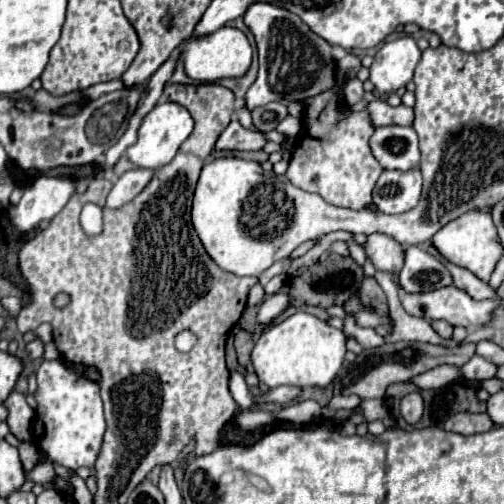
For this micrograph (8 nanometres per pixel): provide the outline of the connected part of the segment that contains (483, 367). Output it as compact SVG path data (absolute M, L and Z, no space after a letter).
M473 356L463 368L461 368L463 376L469 380L483 380L483 378L493 378L497 372L497 364L481 358L481 356Z

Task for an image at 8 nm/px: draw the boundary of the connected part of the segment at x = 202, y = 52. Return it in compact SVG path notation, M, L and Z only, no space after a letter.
M223 26L217 32L203 36L203 38L189 38L179 48L181 60L185 64L185 72L189 78L199 82L217 82L221 78L241 78L251 66L253 60L253 48L247 40L247 36L231 26Z

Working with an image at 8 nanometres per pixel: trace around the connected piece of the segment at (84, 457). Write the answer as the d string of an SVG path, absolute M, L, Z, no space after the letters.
M44 360L37 370L37 416L35 416L35 440L39 448L49 454L49 460L59 462L65 468L79 468L89 466L93 468L95 456L101 448L101 440L105 434L105 418L103 418L103 404L99 396L97 382L91 382L83 376L77 376L75 371L61 360Z

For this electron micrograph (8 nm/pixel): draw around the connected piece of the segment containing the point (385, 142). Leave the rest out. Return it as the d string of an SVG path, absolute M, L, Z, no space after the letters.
M383 126L371 136L375 160L389 170L413 170L419 166L419 144L413 126Z

